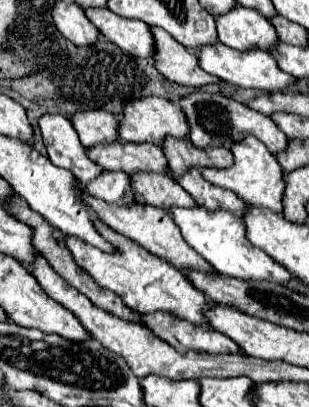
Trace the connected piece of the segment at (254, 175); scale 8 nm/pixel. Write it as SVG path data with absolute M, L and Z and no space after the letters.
M245 136L243 140L235 142L231 146L231 152L233 152L233 166L229 166L229 168L205 166L205 168L201 168L201 174L211 184L235 192L245 202L253 202L255 206L265 206L269 210L281 212L281 190L283 190L285 182L283 182L283 170L281 170L277 158L267 150L267 146L261 140L257 140L253 136Z

